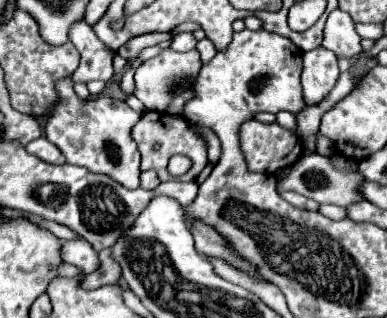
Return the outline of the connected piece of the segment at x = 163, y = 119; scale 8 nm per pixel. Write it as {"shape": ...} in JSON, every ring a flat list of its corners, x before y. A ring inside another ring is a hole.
{"shape":[[144,112,142,118,136,122,136,126,132,128,132,138,134,142,138,144,138,150,142,154,142,170,148,170,148,164,152,170,158,172,158,178,162,182,166,180,174,180,174,176,168,174,166,166,168,166,168,160,174,156,174,154,182,154,182,156,188,156,194,164,190,168,190,172,186,172,184,176,180,176,178,180,184,180,184,182,192,182,196,180,196,176,204,170,204,166,208,164,208,158,206,158,206,142,202,140,202,136,198,134,198,130,182,116,172,116,172,114,162,114,162,112],[154,142,160,142,160,148,150,152,148,156,148,146,152,146]]}

